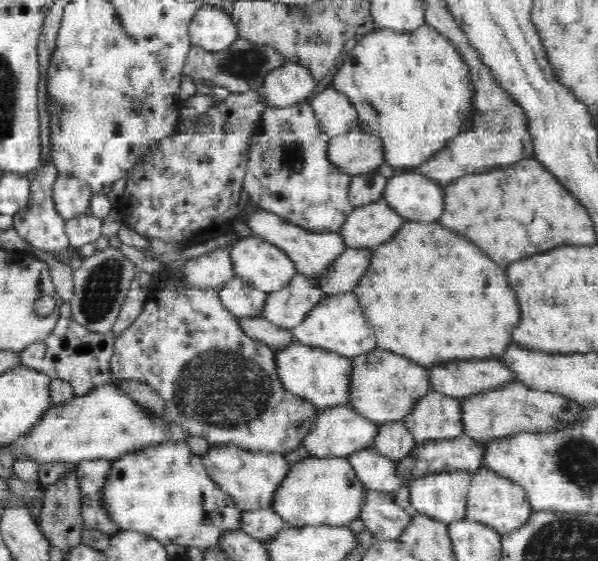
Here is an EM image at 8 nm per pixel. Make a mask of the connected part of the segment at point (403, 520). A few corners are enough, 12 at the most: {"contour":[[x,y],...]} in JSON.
{"contour":[[368,491],[360,519],[375,541],[399,540],[416,514]]}

